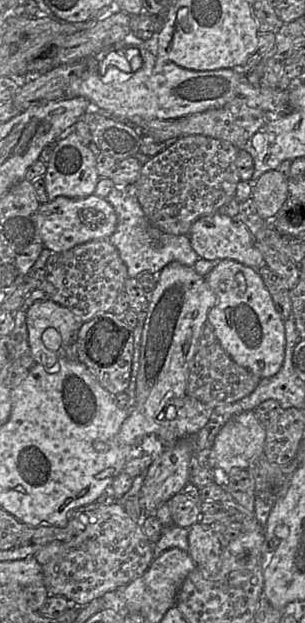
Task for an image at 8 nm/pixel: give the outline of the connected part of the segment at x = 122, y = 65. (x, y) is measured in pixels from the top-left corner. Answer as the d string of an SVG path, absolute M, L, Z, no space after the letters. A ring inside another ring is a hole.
M155 17L155 32L148 40L140 40L130 31L122 42L83 58L86 60L87 70L70 84L65 97L85 97L91 105L100 109L98 111L104 111L116 120L130 124L143 119L177 119L221 108L237 96L244 98L248 106L265 111L267 122L288 112L289 89L254 87L248 82L246 74L238 73L234 69L193 71L167 62L162 72L155 72L159 33L164 24ZM125 47L139 49L143 65L137 71L131 69L129 61L132 54L125 53Z

